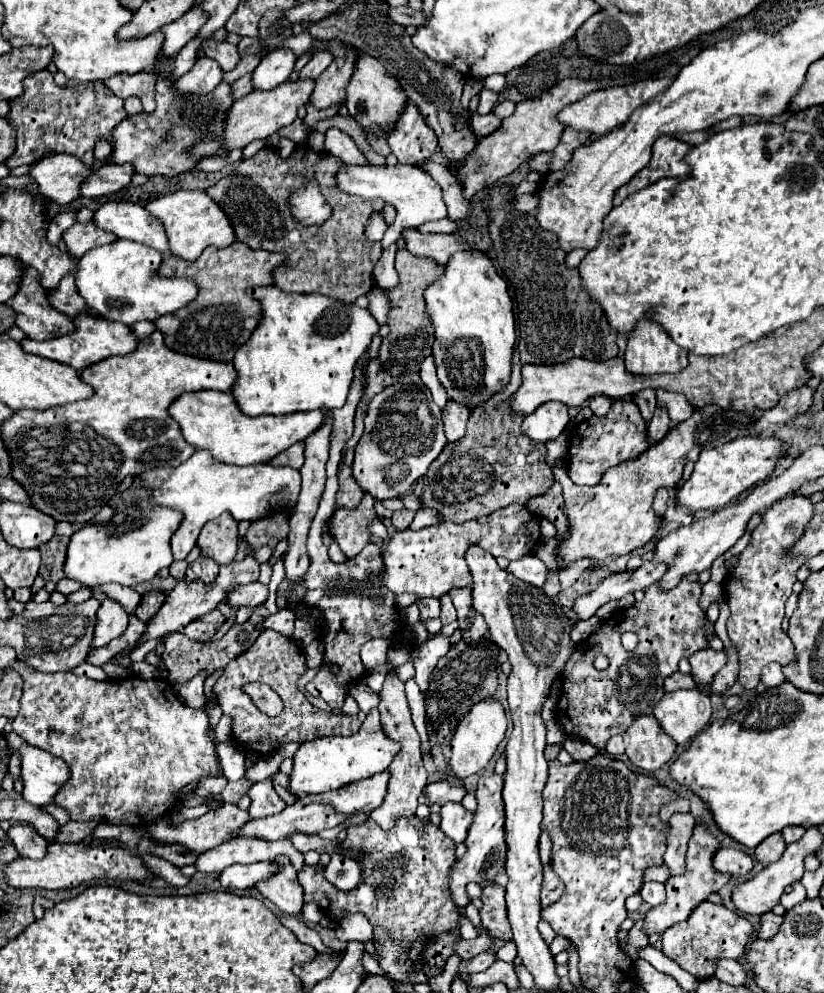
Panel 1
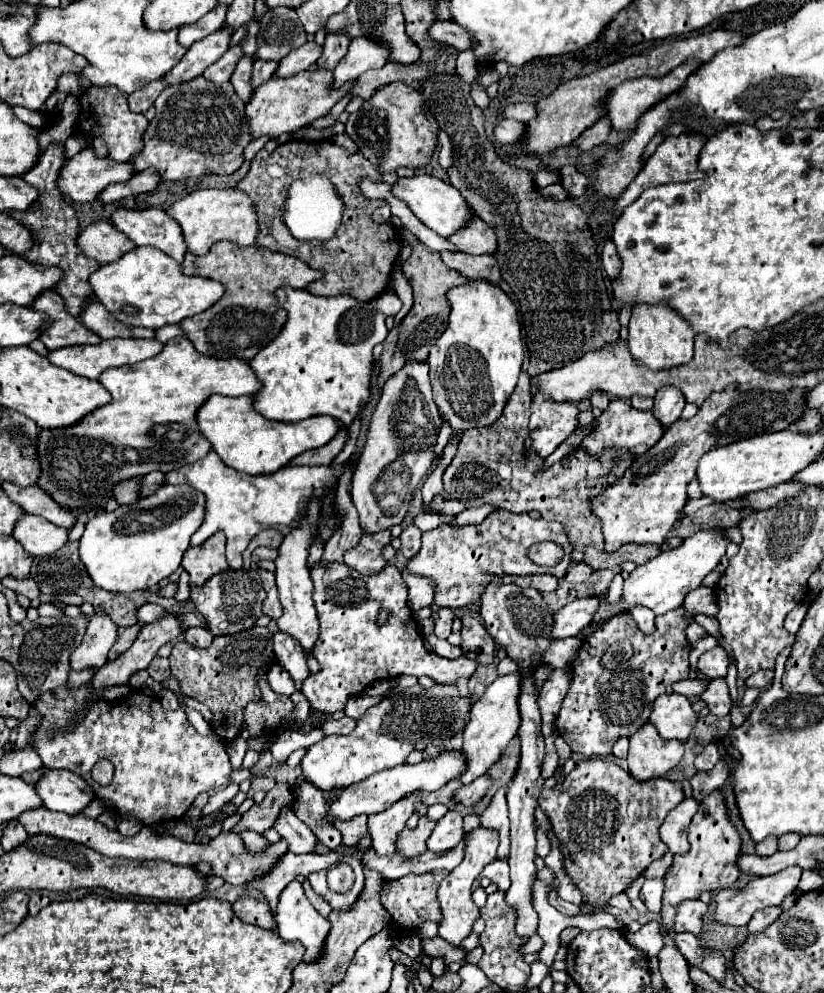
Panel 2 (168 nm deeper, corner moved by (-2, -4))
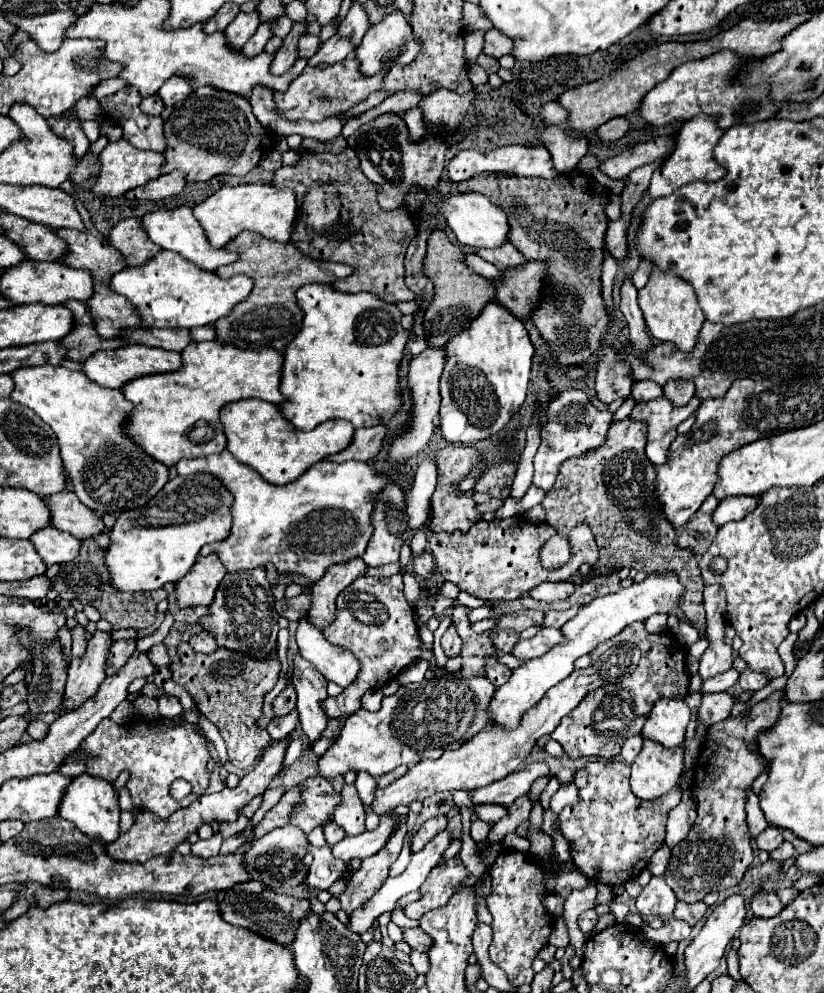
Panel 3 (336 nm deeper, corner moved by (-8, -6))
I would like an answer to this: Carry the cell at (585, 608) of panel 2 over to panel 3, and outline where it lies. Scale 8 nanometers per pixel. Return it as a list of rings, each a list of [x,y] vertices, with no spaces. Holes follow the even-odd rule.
[[[541,628],[533,638],[517,640],[511,654],[515,658],[519,658],[519,660],[533,660],[533,658],[543,656],[559,640],[563,640],[563,636],[561,636],[561,632],[557,628]]]

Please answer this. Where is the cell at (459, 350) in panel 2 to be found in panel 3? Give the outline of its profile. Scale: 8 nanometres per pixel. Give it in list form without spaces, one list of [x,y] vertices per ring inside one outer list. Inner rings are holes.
[[[489,304],[471,328],[447,342],[447,362],[441,376],[441,432],[447,442],[471,444],[493,438],[519,412],[529,390],[533,344],[521,320],[501,304]]]

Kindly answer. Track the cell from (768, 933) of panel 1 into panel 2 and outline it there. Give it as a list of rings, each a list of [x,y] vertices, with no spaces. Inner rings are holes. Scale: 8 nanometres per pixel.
[[[779,906],[769,908],[769,910],[761,910],[761,912],[757,912],[757,914],[751,918],[751,922],[747,924],[749,934],[759,934],[759,932],[763,932],[767,926],[771,926],[771,924],[777,920],[777,916],[779,916],[781,912],[783,912],[783,910],[781,910]]]

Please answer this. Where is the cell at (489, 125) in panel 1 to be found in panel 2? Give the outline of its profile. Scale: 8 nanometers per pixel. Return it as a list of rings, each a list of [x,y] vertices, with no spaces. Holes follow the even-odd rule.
[[[501,120],[495,126],[495,130],[493,130],[495,142],[501,144],[501,146],[505,146],[505,148],[511,148],[511,146],[515,146],[521,140],[523,128],[525,128],[523,122],[517,122],[517,120]]]

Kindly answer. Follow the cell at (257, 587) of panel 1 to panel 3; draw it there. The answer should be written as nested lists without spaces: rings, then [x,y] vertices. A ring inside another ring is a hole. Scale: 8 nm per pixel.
[[[301,594],[297,598],[285,598],[281,602],[277,602],[277,612],[281,616],[285,616],[287,620],[301,620],[303,616],[307,616],[311,608],[311,596],[309,594]]]

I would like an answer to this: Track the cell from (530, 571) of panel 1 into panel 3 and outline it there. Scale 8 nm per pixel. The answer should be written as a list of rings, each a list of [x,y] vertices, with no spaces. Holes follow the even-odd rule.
[[[547,582],[547,584],[539,584],[539,588],[533,588],[529,596],[543,602],[555,602],[569,598],[573,592],[575,592],[573,582]]]

